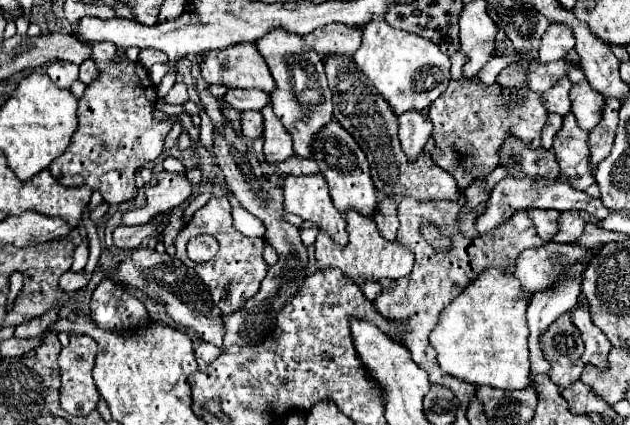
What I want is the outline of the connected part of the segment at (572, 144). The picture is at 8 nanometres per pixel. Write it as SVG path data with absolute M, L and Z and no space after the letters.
M566 115L562 129L554 137L554 155L560 165L560 179L564 179L570 187L578 191L586 191L594 177L590 175L590 167L586 163L586 139L588 133L582 131L574 119L574 115Z

